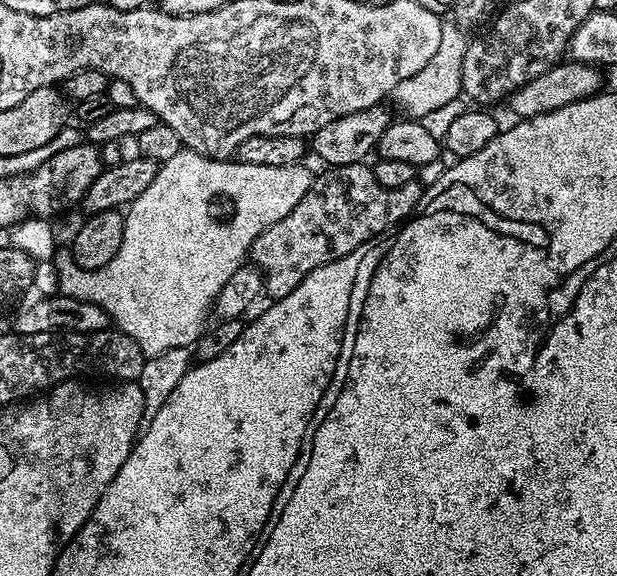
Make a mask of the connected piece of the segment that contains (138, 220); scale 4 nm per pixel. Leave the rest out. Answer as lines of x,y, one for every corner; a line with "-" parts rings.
189,150
177,152
172,158
168,158
168,162
158,165
156,178
152,178
152,182
145,187
144,192
125,209
124,242
120,242
120,250
116,250
116,258
112,258
112,262
108,262
108,266
100,266
96,270
79,268
71,252
68,250
55,252
52,261
55,264
56,274
59,275
58,292
64,296
80,298
84,302
92,302
96,306
100,306
100,310
104,310
110,315
111,325
117,331
128,334
128,338
135,340
146,356
164,354
164,350
190,348
197,344
203,332
206,331
208,321
212,316
212,305
220,294
224,282
228,282
228,278
232,278
232,274
236,274
236,270
247,263
254,240
260,238
260,234
264,234
264,230
268,230
268,226
280,222
280,218
284,218
284,214
288,214
288,210
292,210
296,206
296,202
300,202
300,198
304,198
312,179
312,172
309,172
304,165
305,163
299,162
288,166
252,166
251,164
239,164
234,158
211,158

